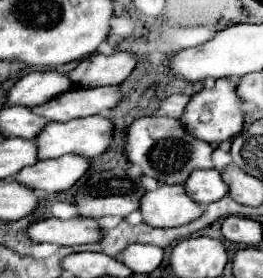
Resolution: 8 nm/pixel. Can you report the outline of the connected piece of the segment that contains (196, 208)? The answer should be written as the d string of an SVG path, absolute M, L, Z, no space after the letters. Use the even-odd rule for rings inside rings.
M159 185L143 193L139 211L151 227L179 227L203 215L203 205L191 201L183 185Z

